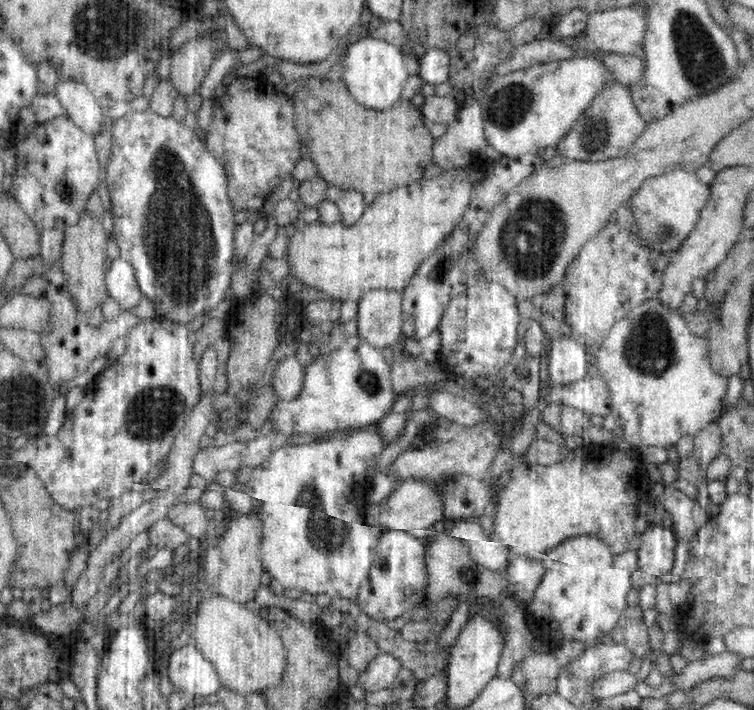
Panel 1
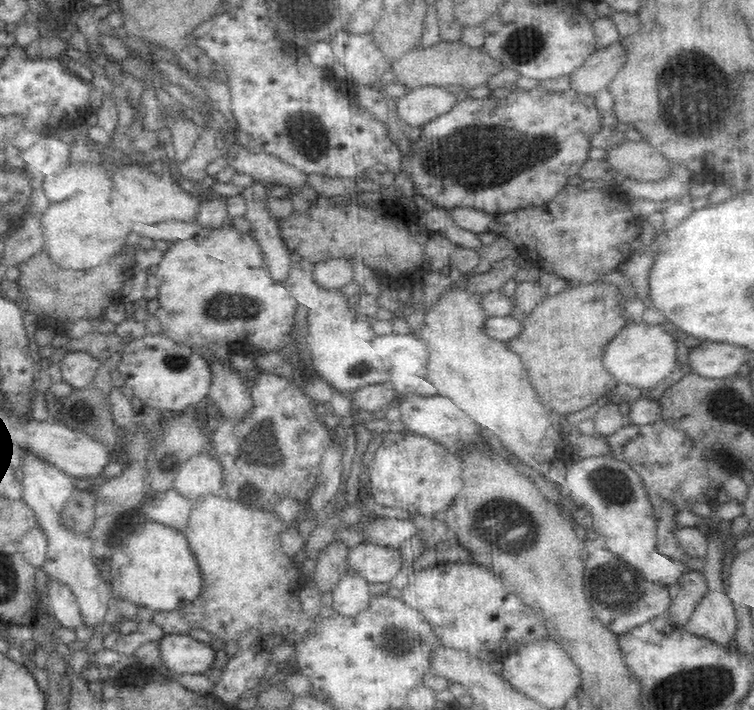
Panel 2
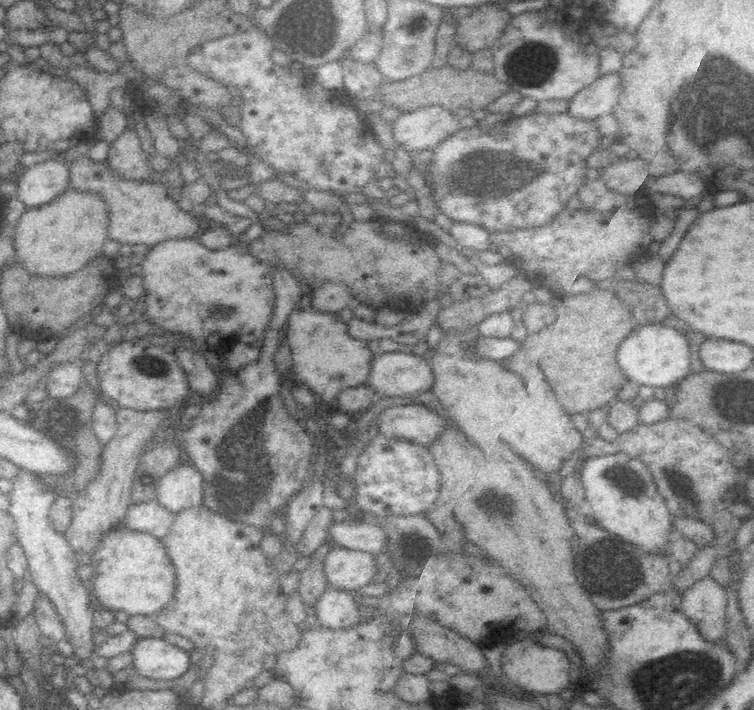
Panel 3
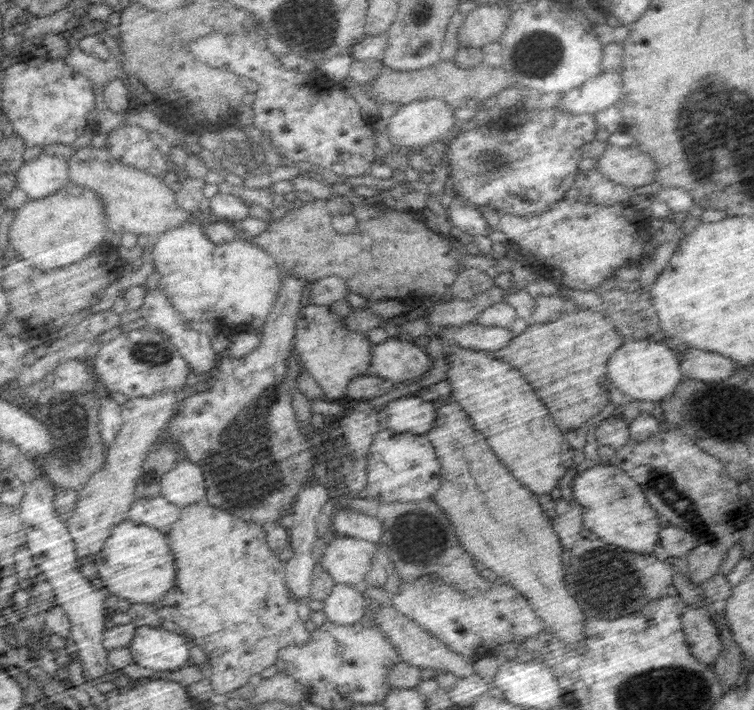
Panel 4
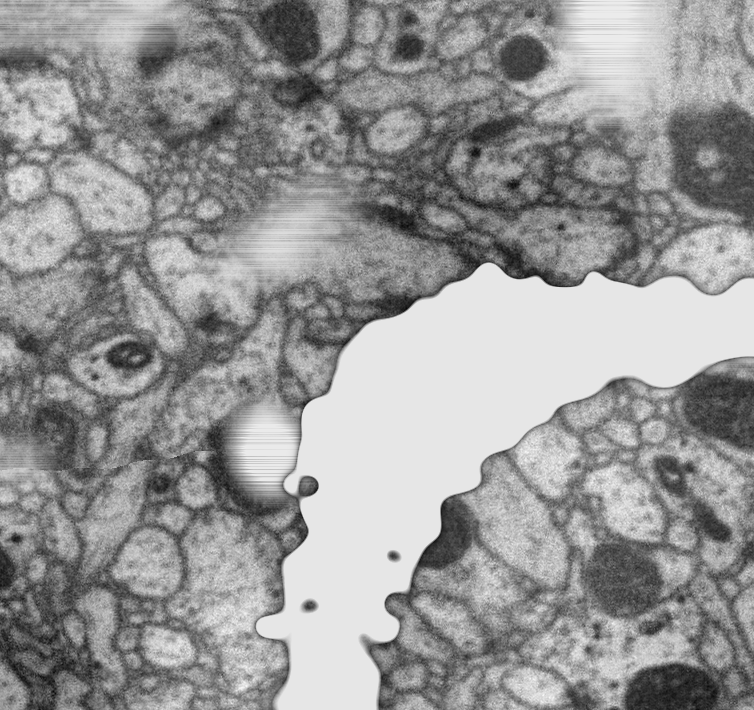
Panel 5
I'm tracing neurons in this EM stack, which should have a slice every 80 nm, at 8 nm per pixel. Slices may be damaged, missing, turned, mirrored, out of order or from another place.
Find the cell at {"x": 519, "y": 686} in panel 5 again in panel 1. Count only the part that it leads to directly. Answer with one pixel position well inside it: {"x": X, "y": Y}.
{"x": 666, "y": 206}

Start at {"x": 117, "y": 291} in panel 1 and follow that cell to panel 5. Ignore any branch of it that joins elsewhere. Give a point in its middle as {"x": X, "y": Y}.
{"x": 392, "y": 132}

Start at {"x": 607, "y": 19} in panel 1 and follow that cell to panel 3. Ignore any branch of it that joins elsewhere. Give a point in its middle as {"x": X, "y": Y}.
{"x": 705, "y": 603}

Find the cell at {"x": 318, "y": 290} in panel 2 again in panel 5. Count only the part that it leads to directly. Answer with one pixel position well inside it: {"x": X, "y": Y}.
{"x": 321, "y": 367}

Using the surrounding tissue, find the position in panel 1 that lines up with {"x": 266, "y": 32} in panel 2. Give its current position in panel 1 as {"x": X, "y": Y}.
{"x": 52, "y": 449}

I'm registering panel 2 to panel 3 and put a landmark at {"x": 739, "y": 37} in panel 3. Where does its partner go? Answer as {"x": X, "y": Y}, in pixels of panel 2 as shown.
{"x": 721, "y": 40}

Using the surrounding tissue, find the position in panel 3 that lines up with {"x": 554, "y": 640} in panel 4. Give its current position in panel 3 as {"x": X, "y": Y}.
{"x": 560, "y": 629}

